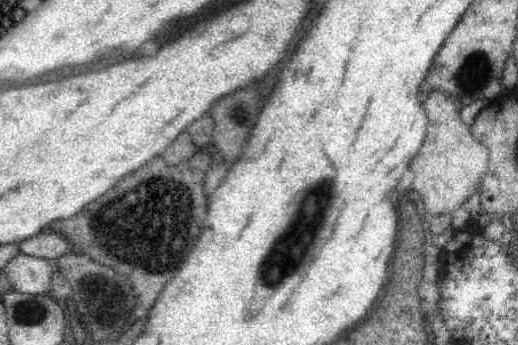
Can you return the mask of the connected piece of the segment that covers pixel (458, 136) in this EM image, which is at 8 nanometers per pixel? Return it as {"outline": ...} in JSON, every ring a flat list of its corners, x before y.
{"outline":[[444,93,423,96,428,116,427,137,418,156,410,163,414,172,414,188,420,192,425,209,432,216,452,214,475,193,480,192,482,179,489,169,490,150,473,137,469,126,460,118,459,104]]}

